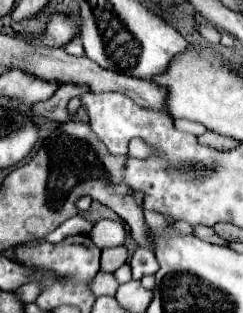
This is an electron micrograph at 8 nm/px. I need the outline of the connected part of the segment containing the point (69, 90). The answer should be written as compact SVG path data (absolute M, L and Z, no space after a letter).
M64 83L64 85L60 85L60 89L50 99L36 103L32 111L34 111L34 115L42 115L42 117L48 117L48 119L54 119L54 121L60 121L60 123L70 121L70 119L88 123L88 113L84 109L84 105L80 105L80 109L76 113L70 113L68 111L68 101L72 97L82 97L88 91L90 91L88 85Z

